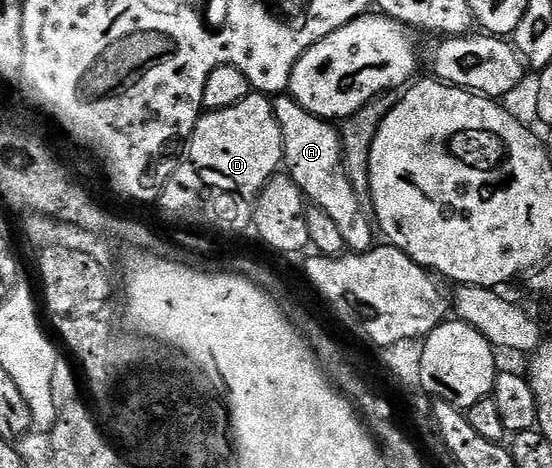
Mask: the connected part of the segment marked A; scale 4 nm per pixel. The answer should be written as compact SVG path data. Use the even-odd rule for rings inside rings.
M281 93L275 96L272 108L278 121L278 129L282 131L283 166L286 168L286 174L295 181L300 192L304 194L305 200L311 206L320 207L322 213L327 213L330 216L330 221L334 221L334 225L338 225L338 229L342 232L344 246L349 252L372 250L374 246L374 240L372 240L374 224L366 221L366 217L362 217L362 209L358 209L358 197L354 197L354 189L344 172L344 149L340 146L341 132L337 128L335 131L332 128L335 126L329 120L318 117L302 105L298 105L298 101L292 98L291 94Z

